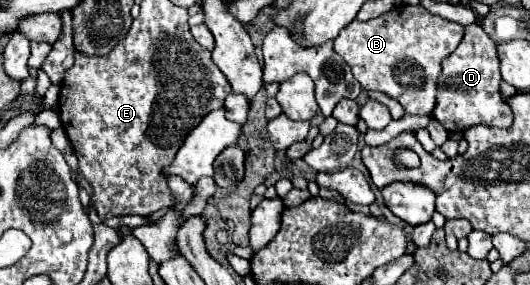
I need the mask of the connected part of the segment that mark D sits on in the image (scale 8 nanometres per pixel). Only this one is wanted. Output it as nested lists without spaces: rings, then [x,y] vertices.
[[[479,24],[465,28],[465,36],[457,50],[443,60],[441,88],[437,96],[437,106],[433,118],[437,118],[445,130],[463,132],[475,124],[485,124],[493,128],[511,128],[513,112],[509,104],[501,98],[499,90],[499,58],[495,42],[483,32]]]

